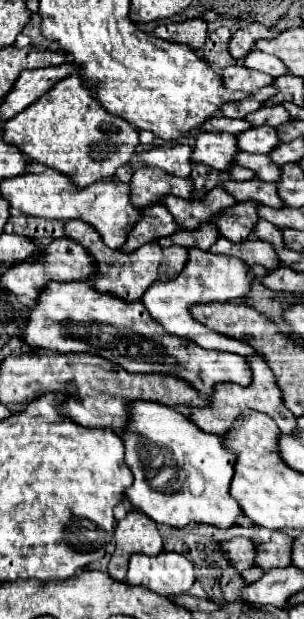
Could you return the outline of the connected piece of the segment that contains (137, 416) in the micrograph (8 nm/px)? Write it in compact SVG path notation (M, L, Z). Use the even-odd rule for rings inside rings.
M139 400L131 406L131 420L123 432L123 444L125 462L129 462L135 476L125 496L151 520L173 528L189 524L231 528L239 524L243 510L229 496L237 454L225 448L219 436L209 436L179 410Z

